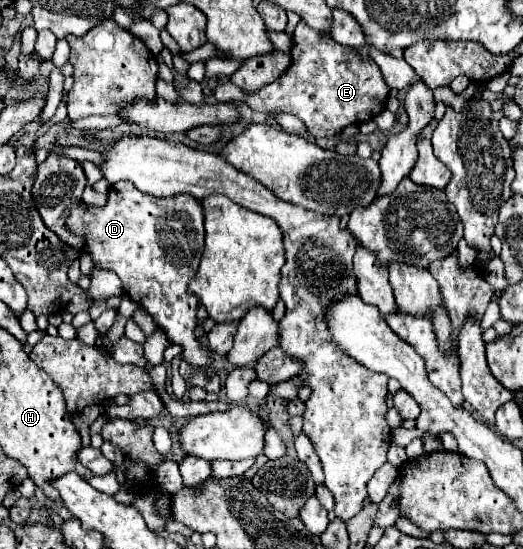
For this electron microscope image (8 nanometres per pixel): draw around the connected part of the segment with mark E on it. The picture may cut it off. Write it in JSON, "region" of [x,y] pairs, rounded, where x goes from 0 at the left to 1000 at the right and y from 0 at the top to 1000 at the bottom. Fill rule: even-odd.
{"region":[[[574,38],[562,53],[558,115],[526,148],[497,166],[470,173],[447,151],[436,151],[436,184],[459,180],[486,202],[528,202],[574,213],[597,250],[635,250],[662,228],[688,228],[738,199],[746,158],[727,122],[711,107],[692,107],[681,89],[654,86],[627,60],[600,56]]]}

